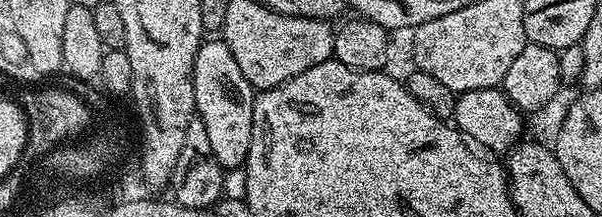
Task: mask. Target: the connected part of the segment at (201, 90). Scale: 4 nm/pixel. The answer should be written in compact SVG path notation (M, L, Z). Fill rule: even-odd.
M204 40L199 46L193 60L193 92L195 113L205 124L213 156L217 156L224 171L240 169L246 163L253 140L253 104L257 91L245 80L245 72L233 60L226 42Z

